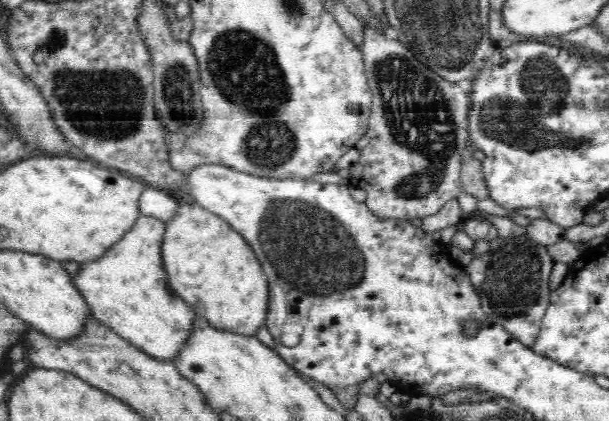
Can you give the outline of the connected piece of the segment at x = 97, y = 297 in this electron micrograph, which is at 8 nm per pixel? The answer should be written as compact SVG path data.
M139 216L133 227L116 241L101 257L95 261L84 261L77 273L74 285L91 309L91 315L114 333L123 337L129 344L148 353L151 357L173 361L178 351L190 337L190 331L196 314L169 288L166 272L163 268L161 244L166 222L151 216Z

